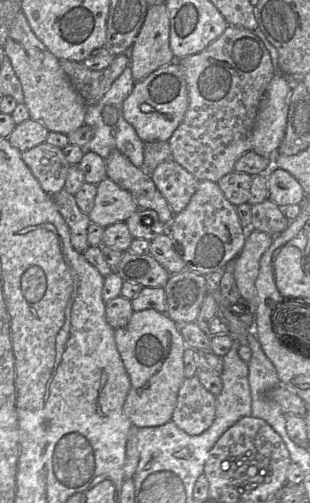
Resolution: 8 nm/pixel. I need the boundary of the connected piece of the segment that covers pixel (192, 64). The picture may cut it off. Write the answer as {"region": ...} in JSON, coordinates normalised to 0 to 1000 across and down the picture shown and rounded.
{"region":[[[735,50],[726,62],[697,80],[677,85],[658,99],[616,111],[603,111],[574,119],[606,179],[606,215],[590,239],[552,268],[542,284],[552,296],[552,316],[584,328],[600,340],[623,348],[635,358],[703,362],[719,350],[755,338],[758,322],[797,300],[813,298],[813,264],[816,250],[832,223],[835,207],[855,187],[865,167],[887,149],[887,135],[881,133],[871,107],[848,82],[810,60],[777,54]]]}

